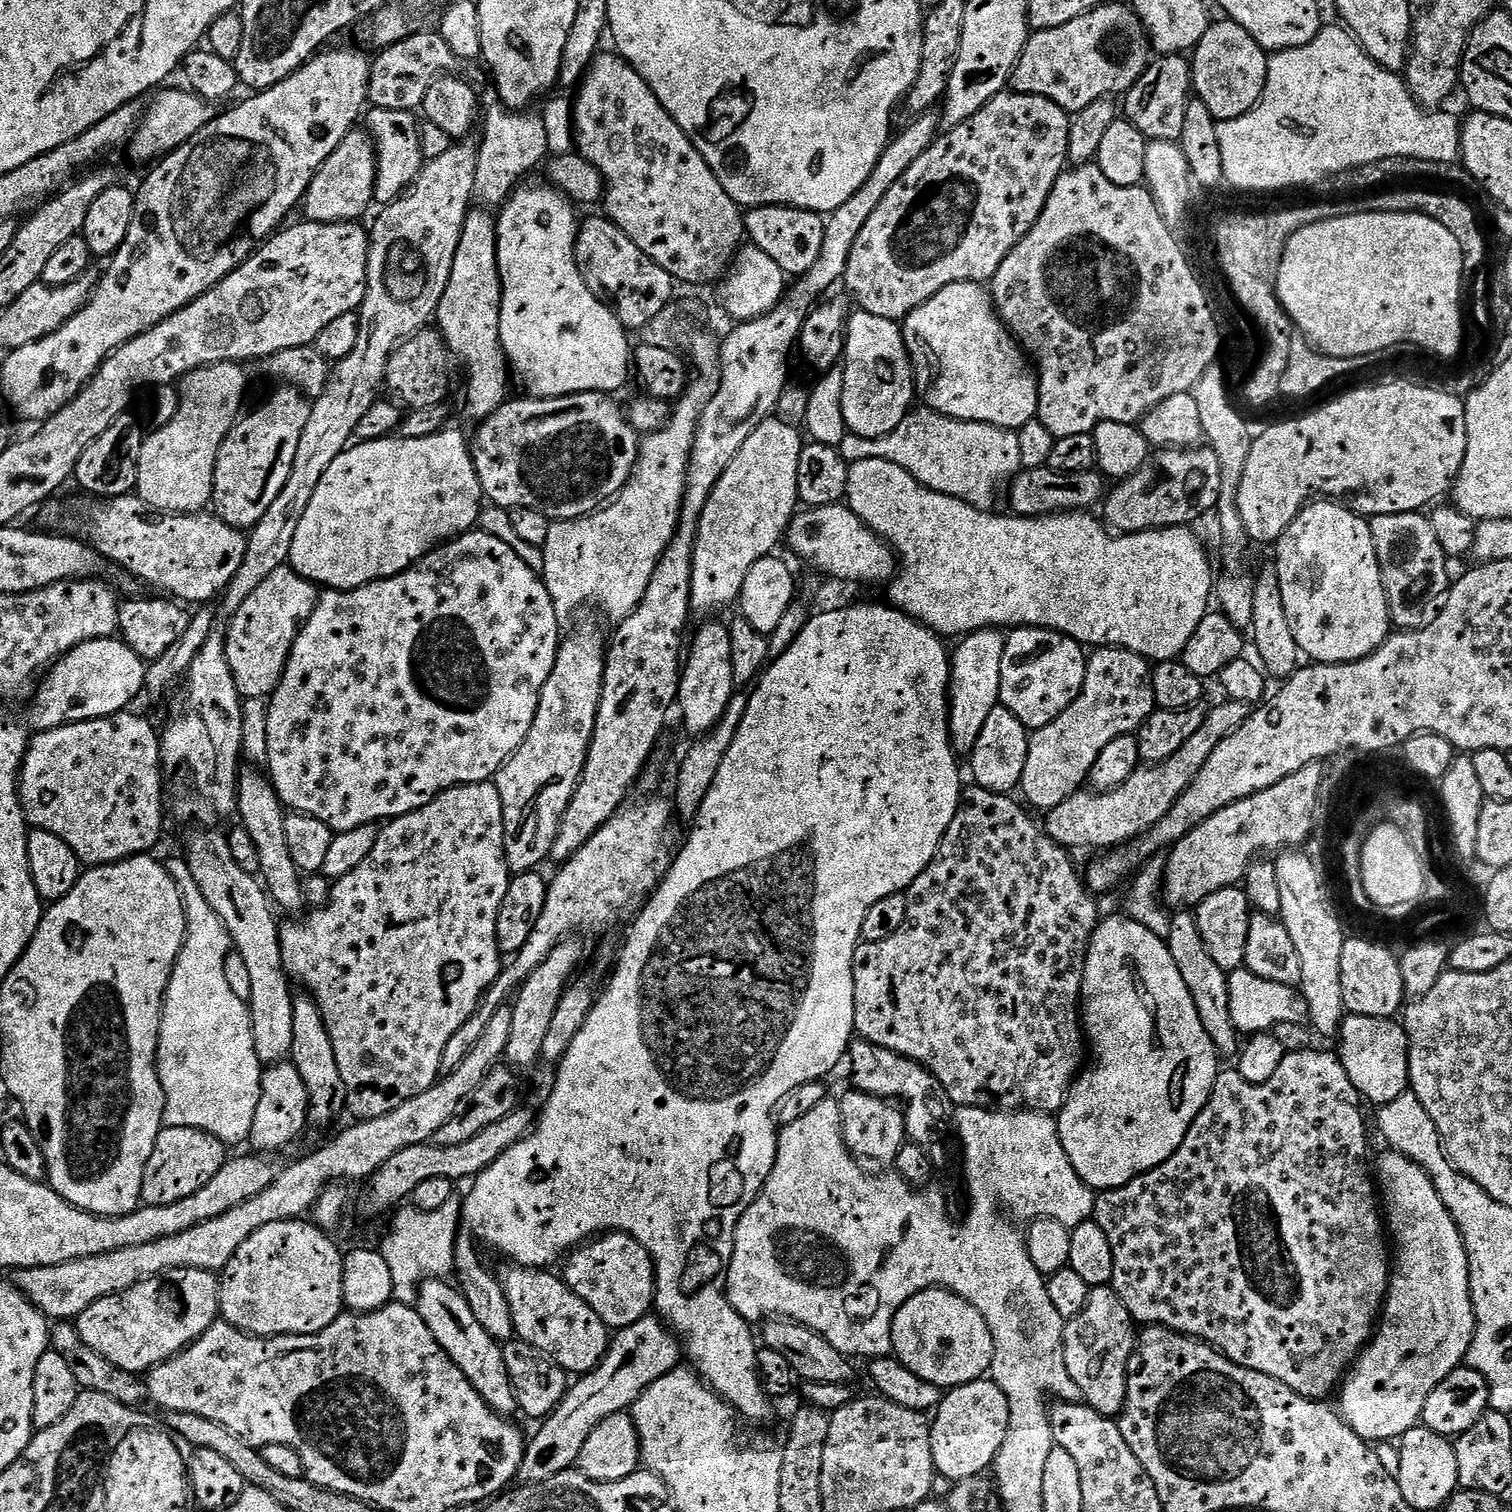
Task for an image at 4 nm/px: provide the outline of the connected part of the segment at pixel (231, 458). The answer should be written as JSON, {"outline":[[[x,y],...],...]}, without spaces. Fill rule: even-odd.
{"outline":[[[291,386],[277,388],[280,389],[257,412],[237,419],[222,442],[214,466],[211,511],[222,522],[241,530],[252,529],[286,486],[302,430],[310,422],[312,405],[308,397]]]}

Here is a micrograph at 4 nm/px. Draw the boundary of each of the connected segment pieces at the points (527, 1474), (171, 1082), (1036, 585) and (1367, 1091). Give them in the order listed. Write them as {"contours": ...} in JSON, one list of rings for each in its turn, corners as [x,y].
{"contours":[[[[655,1315],[643,1316],[634,1326],[619,1329],[611,1337],[608,1352],[598,1367],[583,1373],[571,1385],[560,1405],[539,1425],[527,1441],[520,1463],[519,1479],[530,1484],[543,1484],[554,1474],[577,1467],[586,1438],[610,1414],[628,1412],[634,1401],[658,1378],[670,1374],[682,1364],[682,1344]]],[[[183,858],[167,861],[168,872],[174,878],[178,890],[184,897],[184,909],[186,910],[186,938],[182,950],[176,959],[176,965],[172,971],[172,977],[168,983],[168,988],[164,992],[164,1006],[160,1014],[160,1041],[156,1047],[156,1070],[160,1073],[162,1090],[164,1091],[164,1122],[169,1128],[174,1126],[186,1126],[194,1130],[202,1130],[206,1134],[214,1134],[214,1138],[221,1140],[224,1145],[244,1144],[250,1134],[250,1126],[254,1126],[254,1110],[258,1110],[258,1098],[260,1097],[260,1077],[262,1075],[262,1065],[258,1054],[254,1050],[254,1034],[252,1033],[252,1015],[248,1013],[248,1006],[245,1000],[238,998],[234,990],[226,982],[226,958],[233,955],[234,949],[232,939],[218,914],[210,910],[210,902],[202,898],[202,890],[198,890],[198,882],[194,882],[194,874],[190,874],[188,861]]],[[[864,460],[853,463],[848,469],[848,495],[846,503],[865,520],[872,529],[891,546],[898,557],[898,571],[891,581],[891,607],[899,608],[901,612],[912,616],[919,624],[932,629],[937,636],[963,638],[969,633],[982,631],[984,628],[1011,630],[1013,628],[1048,628],[1052,632],[1061,632],[1064,636],[1073,636],[1081,646],[1096,648],[1125,648],[1134,654],[1143,656],[1149,662],[1175,660],[1181,655],[1190,642],[1190,634],[1198,630],[1198,622],[1210,611],[1209,602],[1214,596],[1214,573],[1208,556],[1204,553],[1204,544],[1188,526],[1178,528],[1152,528],[1148,532],[1130,532],[1113,534],[1099,519],[1092,517],[1091,511],[1054,512],[1051,516],[995,516],[996,512],[978,509],[957,497],[935,492],[922,485],[911,476],[902,466],[886,460]]],[[[1345,1015],[1340,1035],[1338,1037],[1338,1055],[1350,1082],[1360,1091],[1361,1097],[1368,1100],[1373,1106],[1389,1104],[1394,1102],[1403,1092],[1409,1091],[1408,1083],[1408,1035],[1404,1033],[1403,1023],[1395,1019],[1387,1020],[1386,1018],[1366,1018],[1365,1016]]]]}

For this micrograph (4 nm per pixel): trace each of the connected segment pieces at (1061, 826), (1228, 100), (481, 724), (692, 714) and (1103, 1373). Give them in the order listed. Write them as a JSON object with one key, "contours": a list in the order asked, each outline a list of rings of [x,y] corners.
{"contours":[[[[1224,698],[1221,704],[1209,707],[1204,713],[1202,726],[1170,758],[1160,764],[1148,764],[1136,769],[1126,782],[1107,790],[1081,790],[1075,792],[1062,806],[1054,806],[1048,813],[1046,831],[1050,839],[1069,850],[1075,848],[1112,848],[1126,840],[1139,838],[1166,816],[1174,802],[1188,789],[1190,782],[1206,764],[1206,758],[1214,752],[1214,746],[1222,742],[1254,711],[1253,705]]],[[[1220,18],[1220,21],[1209,23],[1206,34],[1202,34],[1202,42],[1198,42],[1190,56],[1192,66],[1192,86],[1195,95],[1202,102],[1206,102],[1206,110],[1217,122],[1221,120],[1233,120],[1242,114],[1246,114],[1262,98],[1262,90],[1266,86],[1268,77],[1269,53],[1242,30],[1233,20]]],[[[469,530],[463,536],[432,549],[413,567],[399,572],[397,576],[376,580],[361,588],[321,591],[314,614],[310,614],[310,618],[300,626],[284,673],[268,704],[266,772],[280,796],[281,804],[292,812],[304,812],[318,818],[318,822],[326,822],[326,826],[337,833],[410,814],[426,806],[448,788],[491,781],[518,750],[518,746],[522,746],[526,734],[530,734],[542,686],[546,686],[546,678],[550,678],[550,670],[554,670],[560,649],[560,628],[562,622],[554,614],[554,602],[550,602],[541,573],[530,570],[530,566],[526,566],[526,562],[522,562],[522,558],[518,558],[506,542],[498,542],[498,538],[479,530]]],[[[704,624],[696,632],[696,637],[691,637],[690,647],[686,652],[686,659],[680,669],[680,689],[676,695],[678,701],[678,712],[684,719],[684,728],[692,738],[699,738],[707,735],[716,723],[726,712],[727,704],[730,702],[733,693],[737,691],[737,684],[734,682],[734,666],[730,662],[730,634],[728,624]]],[[[1110,1286],[1092,1288],[1088,1305],[1064,1325],[1066,1370],[1070,1370],[1070,1378],[1078,1386],[1083,1403],[1103,1416],[1116,1418],[1124,1411],[1128,1359],[1132,1357],[1137,1335],[1130,1310],[1126,1310],[1122,1298]]]]}

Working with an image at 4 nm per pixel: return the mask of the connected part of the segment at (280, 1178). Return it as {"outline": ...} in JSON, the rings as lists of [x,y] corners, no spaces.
{"outline":[[[511,1007],[498,1009],[494,1018],[490,1018],[482,1038],[478,1038],[478,1046],[474,1046],[470,1054],[466,1054],[466,1062],[462,1062],[458,1070],[447,1073],[437,1080],[434,1086],[430,1086],[430,1090],[418,1094],[418,1098],[402,1102],[398,1110],[382,1114],[382,1118],[352,1122],[345,1132],[338,1133],[329,1144],[322,1145],[317,1152],[294,1161],[289,1168],[281,1167],[274,1182],[270,1182],[270,1186],[266,1186],[262,1194],[254,1194],[254,1198],[234,1206],[234,1210],[226,1210],[226,1214],[218,1218],[210,1218],[190,1230],[182,1230],[182,1234],[158,1238],[158,1242],[146,1242],[146,1246],[126,1246],[110,1254],[98,1254],[58,1266],[25,1268],[15,1273],[16,1287],[49,1321],[72,1322],[90,1306],[94,1306],[94,1302],[107,1296],[119,1296],[144,1280],[163,1277],[176,1268],[197,1268],[203,1272],[223,1273],[230,1258],[238,1254],[238,1246],[242,1246],[242,1242],[246,1242],[250,1234],[262,1230],[262,1226],[270,1226],[270,1222],[301,1219],[315,1209],[316,1201],[325,1188],[337,1182],[348,1182],[344,1180],[367,1181],[378,1169],[386,1166],[386,1162],[390,1162],[394,1154],[406,1150],[406,1146],[435,1141],[438,1130],[442,1130],[442,1126],[446,1126],[446,1122],[454,1118],[464,1099],[474,1094],[488,1071],[501,1063],[506,1046],[510,1042],[511,1018]]]}

